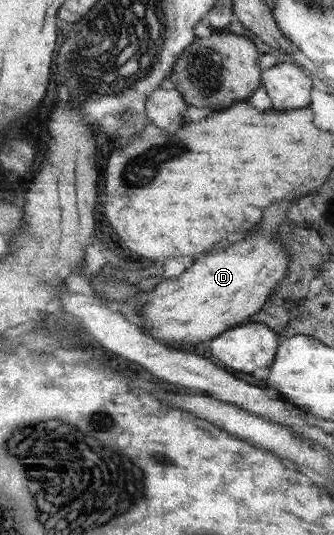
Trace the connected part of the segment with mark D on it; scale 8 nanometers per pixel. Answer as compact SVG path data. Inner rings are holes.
M252 237L240 243L234 243L218 253L212 251L210 255L200 257L184 275L180 277L164 278L152 292L150 299L144 304L141 311L143 329L152 337L172 345L176 343L202 343L222 335L225 331L232 330L249 321L251 315L258 313L261 307L267 305L268 298L272 295L280 281L288 271L288 253L274 237Z

